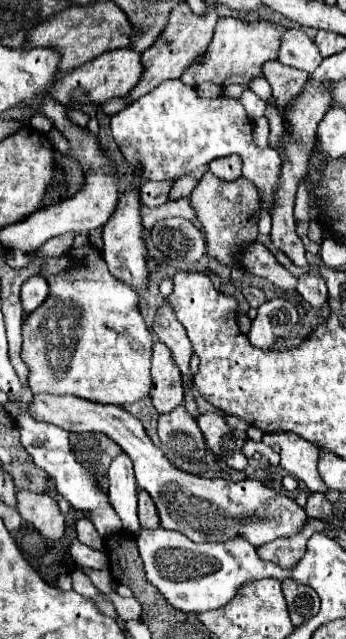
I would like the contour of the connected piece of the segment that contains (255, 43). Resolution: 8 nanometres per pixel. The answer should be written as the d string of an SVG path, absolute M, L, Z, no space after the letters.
M233 16L219 18L213 40L211 40L205 56L199 62L191 64L179 80L191 88L197 88L203 82L213 82L221 88L227 88L231 84L241 84L241 86L249 88L251 80L263 76L263 64L279 58L281 38L283 38L283 26L277 22L271 22L271 20L255 18L255 20L247 22L241 18L233 18Z

